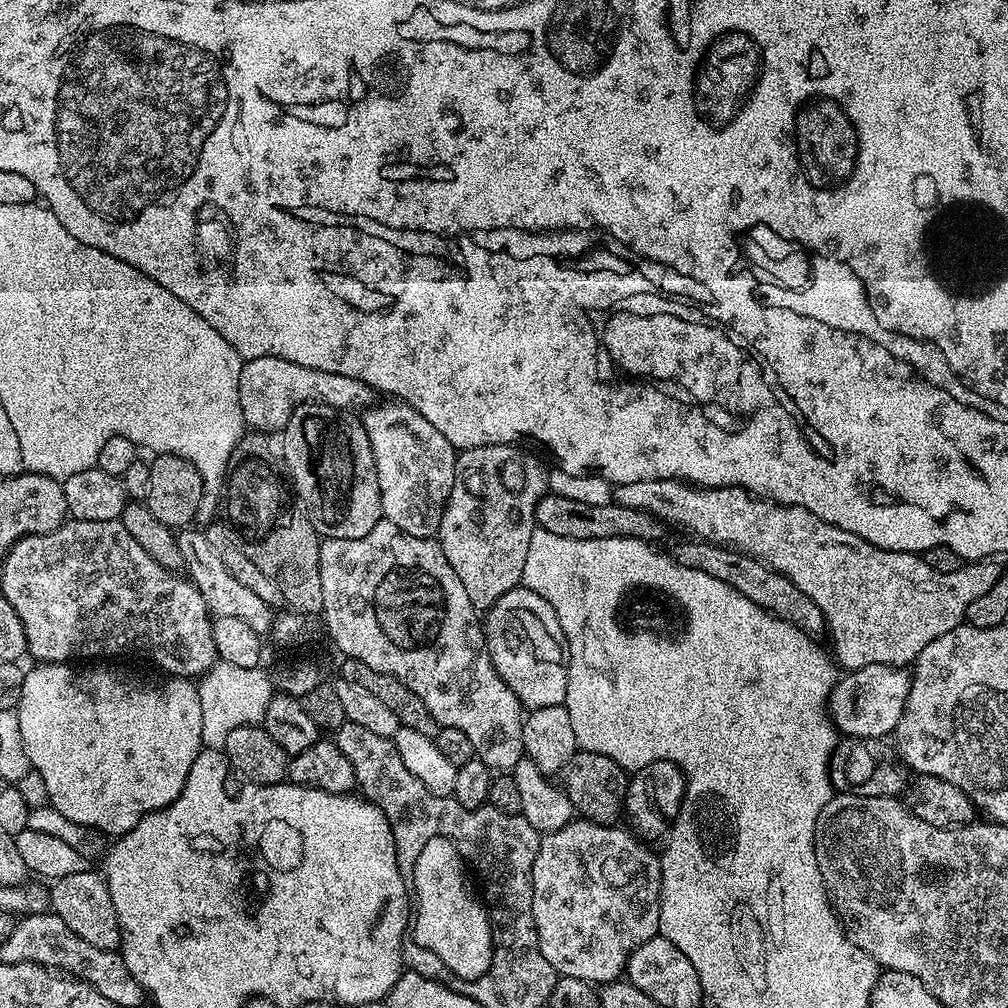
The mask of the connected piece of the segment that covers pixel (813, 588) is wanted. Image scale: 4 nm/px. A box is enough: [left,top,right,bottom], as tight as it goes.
[614,480,1002,670]

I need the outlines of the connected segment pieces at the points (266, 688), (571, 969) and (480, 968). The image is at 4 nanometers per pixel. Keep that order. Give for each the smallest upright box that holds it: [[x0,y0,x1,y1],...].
[[198,662,274,749],[532,818,662,986],[410,836,492,980]]

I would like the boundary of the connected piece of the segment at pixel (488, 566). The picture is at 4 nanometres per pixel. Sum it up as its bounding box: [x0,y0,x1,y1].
[436,444,548,612]

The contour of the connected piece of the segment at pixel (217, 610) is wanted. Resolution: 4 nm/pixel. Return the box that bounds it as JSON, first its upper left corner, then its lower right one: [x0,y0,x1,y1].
[176,526,274,638]

